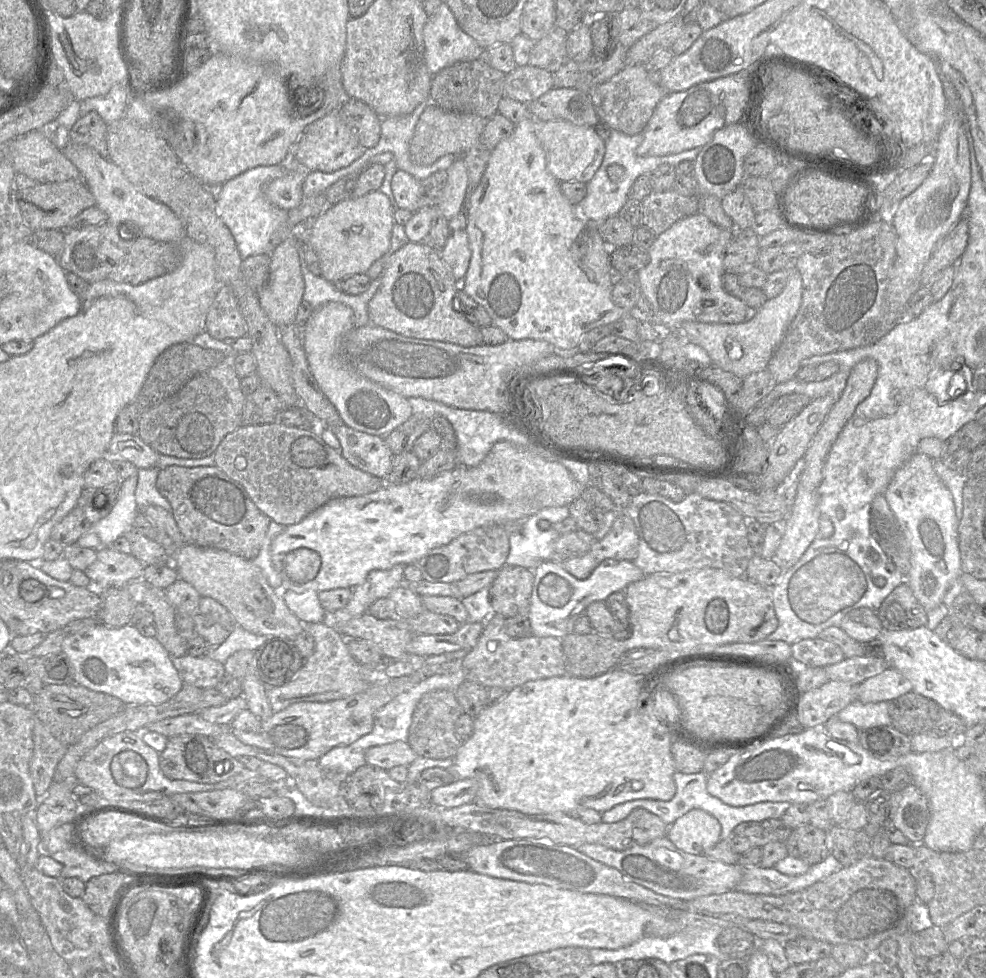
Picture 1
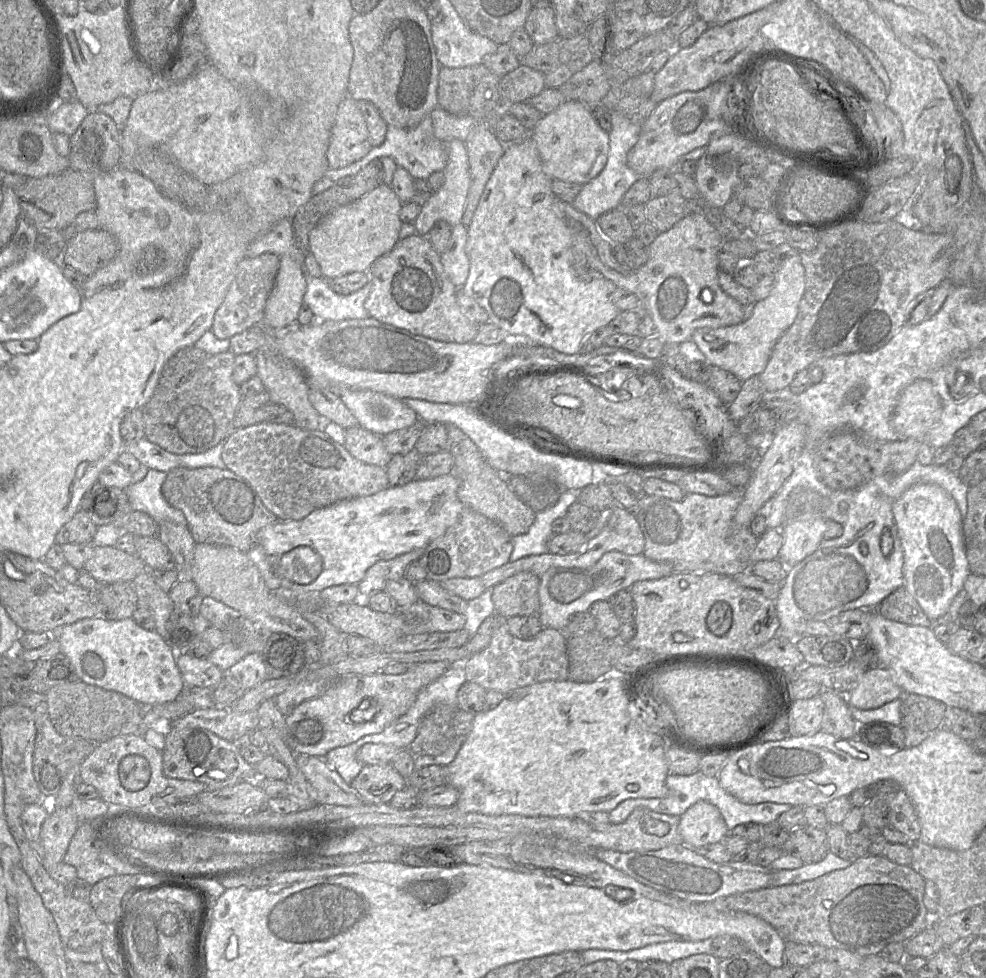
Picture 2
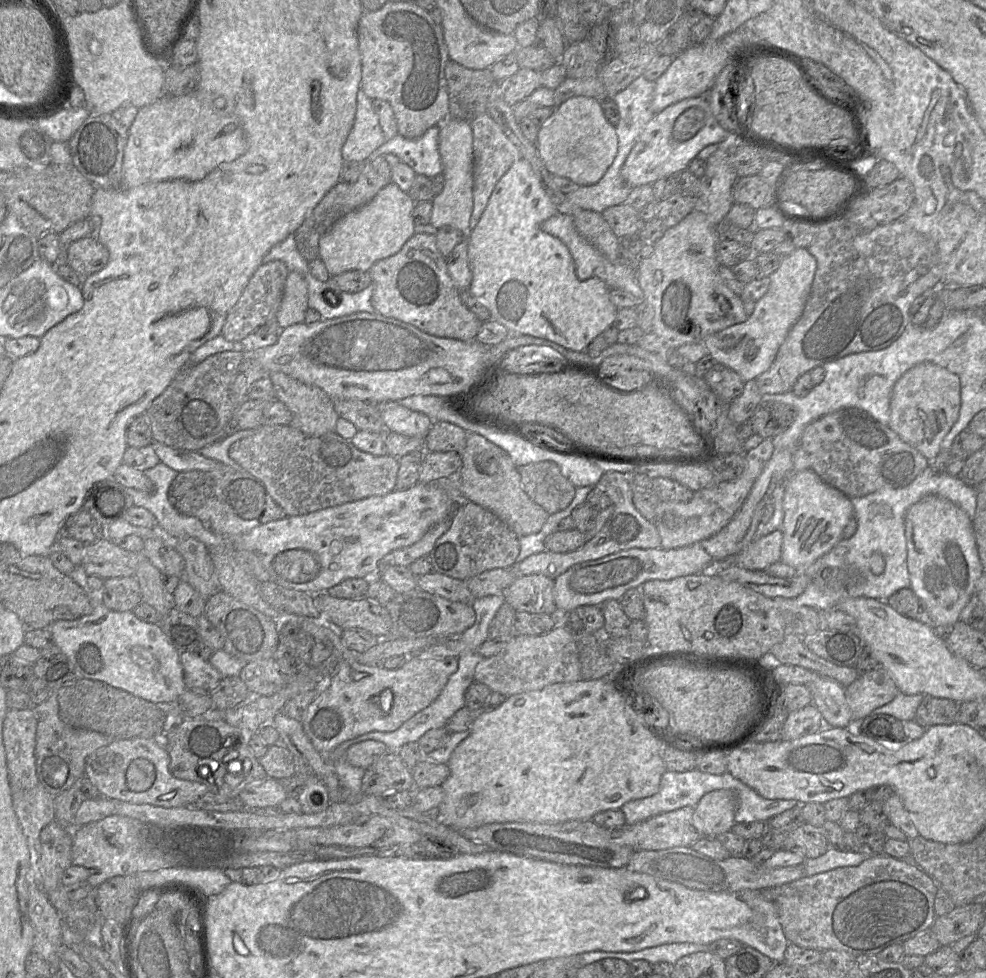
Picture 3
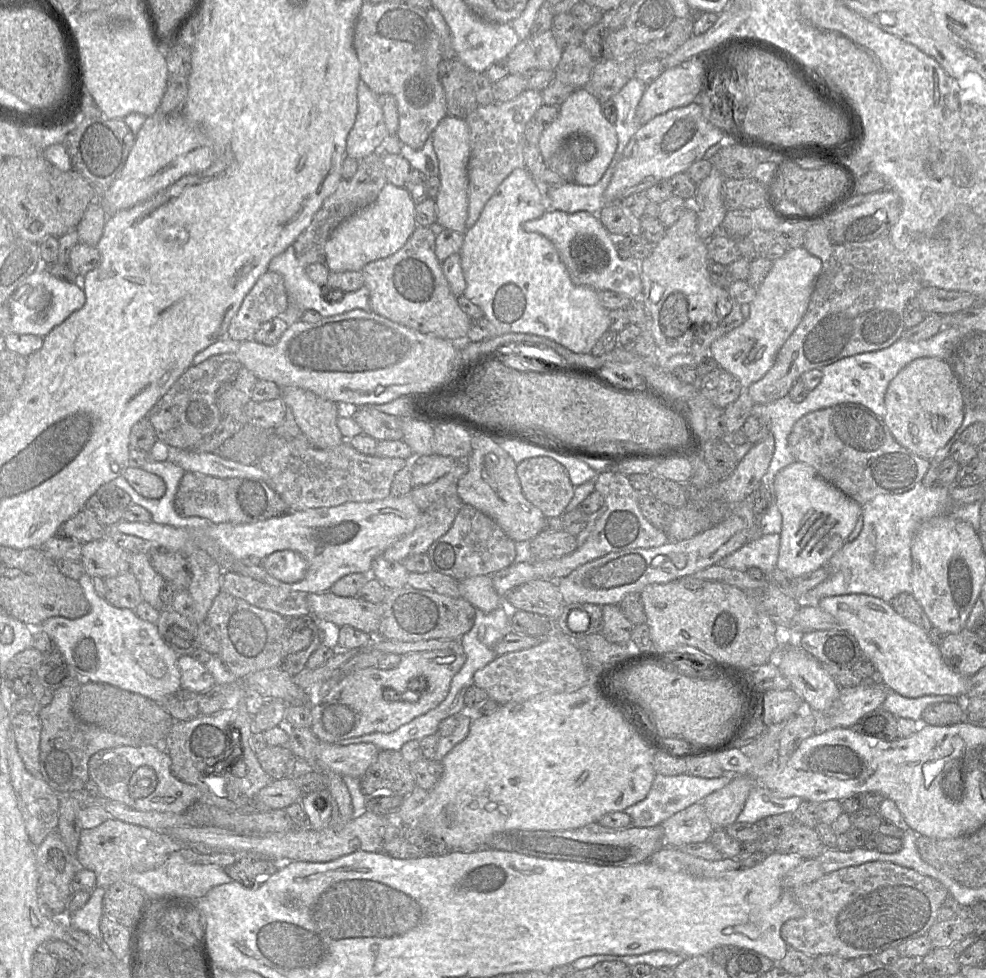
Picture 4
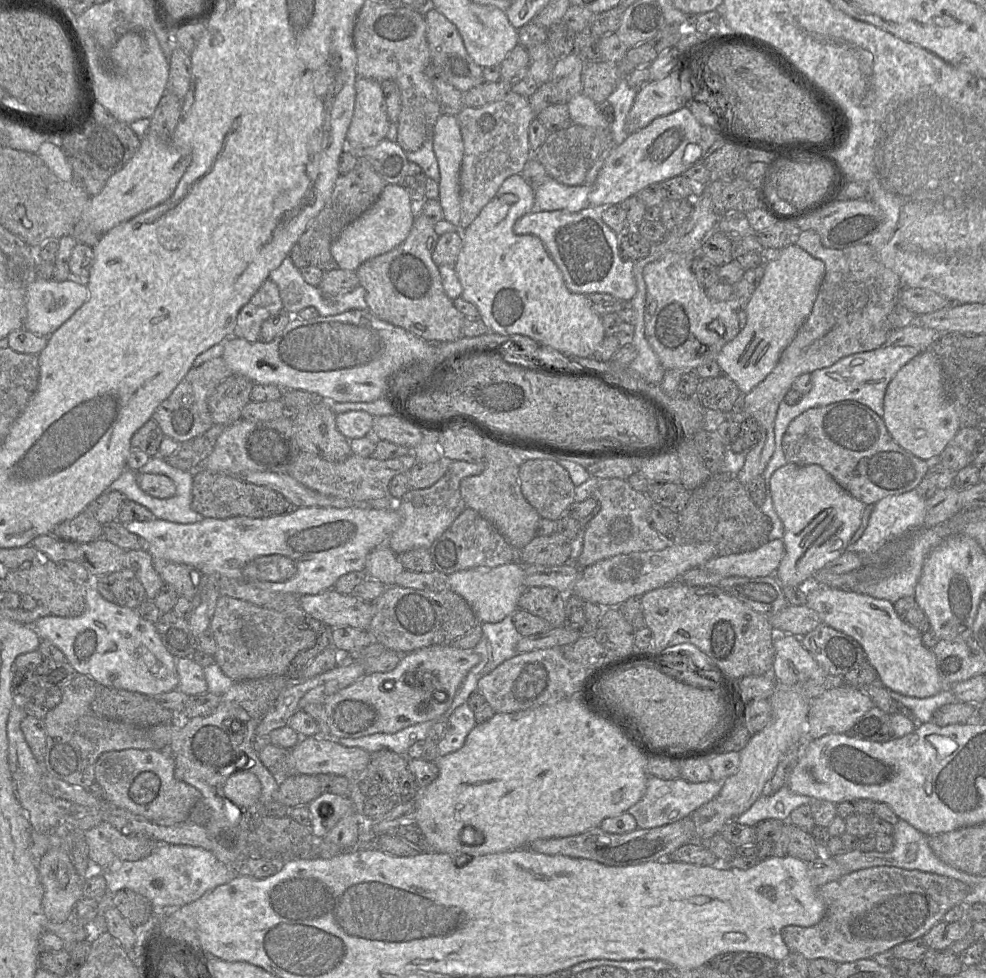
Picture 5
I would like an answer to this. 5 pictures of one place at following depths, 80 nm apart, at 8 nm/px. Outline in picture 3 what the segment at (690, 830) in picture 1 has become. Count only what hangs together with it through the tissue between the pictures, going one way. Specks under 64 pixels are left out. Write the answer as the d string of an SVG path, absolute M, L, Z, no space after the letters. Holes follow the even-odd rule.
M733 791L709 792L695 806L692 824L700 836L716 838L731 830L737 808L737 795Z

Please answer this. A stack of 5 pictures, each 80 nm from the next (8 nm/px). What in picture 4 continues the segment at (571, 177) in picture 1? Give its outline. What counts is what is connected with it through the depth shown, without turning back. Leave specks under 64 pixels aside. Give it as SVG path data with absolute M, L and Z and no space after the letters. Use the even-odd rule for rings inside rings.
M586 88L575 90L559 106L559 114L556 120L542 131L537 147L545 163L565 141L574 136L585 137L591 140L596 147L595 155L578 165L574 176L574 183L582 186L592 186L602 178L609 167L617 148L618 139L615 127L605 119L601 112L600 101Z

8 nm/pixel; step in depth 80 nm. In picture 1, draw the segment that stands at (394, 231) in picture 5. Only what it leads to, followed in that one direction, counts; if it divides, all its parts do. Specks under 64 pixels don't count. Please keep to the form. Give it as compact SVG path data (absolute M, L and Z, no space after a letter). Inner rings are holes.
M380 190L330 206L312 221L307 236L307 244L319 258L321 277L333 284L338 284L348 276L365 274L375 261L388 253L394 224L394 205Z

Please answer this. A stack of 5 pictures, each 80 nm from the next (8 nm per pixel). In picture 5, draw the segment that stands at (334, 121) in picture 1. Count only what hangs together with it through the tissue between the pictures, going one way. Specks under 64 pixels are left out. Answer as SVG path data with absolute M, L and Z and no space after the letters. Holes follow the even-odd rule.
M358 76L355 105L346 134L346 148L354 153L376 146L390 127L381 82Z

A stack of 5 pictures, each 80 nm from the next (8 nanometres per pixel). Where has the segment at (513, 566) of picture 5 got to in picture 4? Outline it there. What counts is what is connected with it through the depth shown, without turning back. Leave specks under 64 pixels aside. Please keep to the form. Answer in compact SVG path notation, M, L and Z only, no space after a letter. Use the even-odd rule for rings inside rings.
M492 575L470 577L458 582L461 597L475 609L490 613L503 602L493 587Z

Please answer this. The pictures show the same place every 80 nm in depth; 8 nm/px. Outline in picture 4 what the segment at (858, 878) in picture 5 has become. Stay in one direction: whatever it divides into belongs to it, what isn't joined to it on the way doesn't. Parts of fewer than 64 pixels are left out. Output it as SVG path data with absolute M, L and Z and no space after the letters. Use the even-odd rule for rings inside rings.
M872 861L858 866L849 866L839 870L824 874L818 880L803 884L793 888L795 895L804 910L804 915L800 918L787 920L781 927L781 937L789 948L801 951L808 956L817 957L823 954L831 954L849 960L861 956L875 956L888 948L896 948L899 944L927 935L931 926L938 921L938 912L945 899L949 896L949 891L937 880L920 874L917 871L897 865L892 862Z

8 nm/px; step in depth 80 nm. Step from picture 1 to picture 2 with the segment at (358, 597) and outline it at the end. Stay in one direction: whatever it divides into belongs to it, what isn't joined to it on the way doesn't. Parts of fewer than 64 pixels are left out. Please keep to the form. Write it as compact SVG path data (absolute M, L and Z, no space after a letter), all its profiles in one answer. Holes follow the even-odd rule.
M417 548L390 560L378 561L371 566L363 580L358 583L360 599L368 599L372 594L384 591L386 583L390 580L405 577L408 566L418 561L424 552L425 548Z

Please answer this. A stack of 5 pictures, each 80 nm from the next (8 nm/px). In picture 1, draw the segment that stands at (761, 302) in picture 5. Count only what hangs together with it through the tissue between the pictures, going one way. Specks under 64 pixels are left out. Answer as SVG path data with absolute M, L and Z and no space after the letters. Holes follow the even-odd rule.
M792 262L783 291L758 308L751 320L737 324L686 321L681 325L681 337L704 348L713 364L744 379L754 372L767 368L771 357L795 319L801 303L802 277Z

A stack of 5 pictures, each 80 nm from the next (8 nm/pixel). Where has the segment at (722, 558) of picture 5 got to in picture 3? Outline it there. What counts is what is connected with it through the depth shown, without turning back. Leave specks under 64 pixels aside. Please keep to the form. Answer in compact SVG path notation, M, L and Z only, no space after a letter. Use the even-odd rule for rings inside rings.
M781 530L755 539L734 556L734 563L747 570L763 571L780 560L782 541Z

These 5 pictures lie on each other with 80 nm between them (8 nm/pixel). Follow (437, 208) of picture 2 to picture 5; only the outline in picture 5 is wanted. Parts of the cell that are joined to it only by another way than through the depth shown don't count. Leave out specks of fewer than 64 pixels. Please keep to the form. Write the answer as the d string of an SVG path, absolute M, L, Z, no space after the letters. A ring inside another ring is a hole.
M441 114L433 131L433 151L440 172L439 203L444 220L460 226L460 168L464 155L464 144L454 115Z

